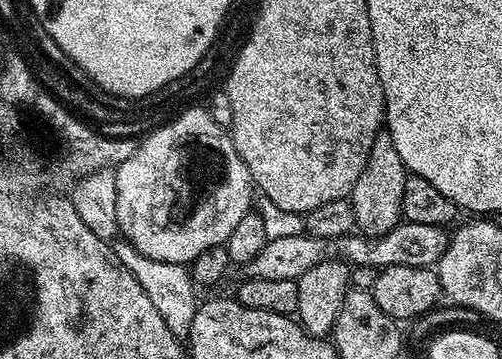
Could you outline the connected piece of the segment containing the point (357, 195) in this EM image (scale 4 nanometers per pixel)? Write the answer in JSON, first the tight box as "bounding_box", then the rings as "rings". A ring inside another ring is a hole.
{"bounding_box":[350,132,409,236],"rings":[[[381,132],[374,140],[374,148],[370,148],[370,156],[366,160],[366,168],[362,168],[362,176],[358,176],[358,184],[354,184],[350,201],[355,229],[365,236],[375,236],[390,232],[400,221],[402,215],[402,188],[406,188],[409,171],[404,168],[402,156],[398,156],[398,148],[394,148],[394,140],[386,132]]]}

